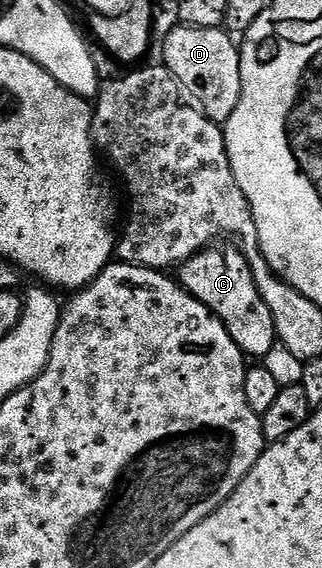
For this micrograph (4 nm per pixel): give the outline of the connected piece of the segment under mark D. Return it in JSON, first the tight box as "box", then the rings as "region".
{"box":[164,27,242,122],"region":[[[177,27],[166,36],[164,67],[179,80],[207,116],[219,122],[229,120],[242,93],[242,54],[235,37],[222,28]]]}

